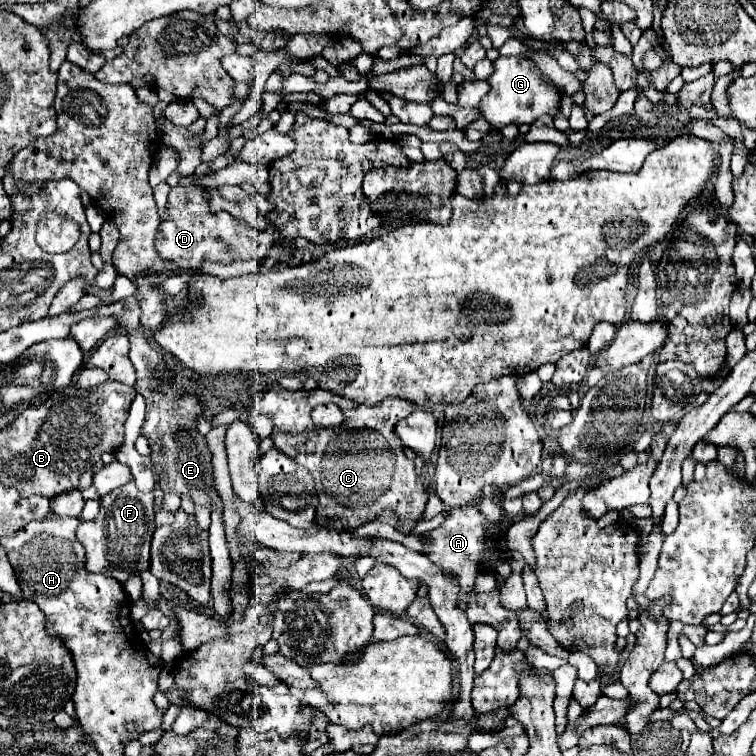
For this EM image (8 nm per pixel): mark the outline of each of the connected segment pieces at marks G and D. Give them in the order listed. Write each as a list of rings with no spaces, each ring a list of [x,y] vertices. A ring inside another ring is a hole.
[[[499,56],[493,66],[495,70],[487,78],[491,90],[479,104],[481,116],[489,124],[493,124],[495,128],[503,128],[507,124],[533,124],[543,114],[555,116],[559,112],[561,92],[553,86],[553,82],[545,80],[535,62],[525,56]]]
[[[175,186],[169,192],[167,216],[159,226],[155,248],[157,252],[173,262],[179,270],[199,268],[201,262],[235,262],[235,260],[257,260],[269,256],[273,246],[273,236],[265,230],[255,230],[241,220],[235,220],[227,212],[209,212],[209,194],[199,186]]]

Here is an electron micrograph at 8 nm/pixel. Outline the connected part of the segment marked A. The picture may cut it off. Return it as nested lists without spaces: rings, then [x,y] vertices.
[[[463,506],[463,508],[457,508],[457,510],[449,510],[449,516],[447,520],[439,526],[441,530],[431,530],[427,534],[429,538],[429,546],[425,548],[425,554],[443,570],[455,574],[459,578],[459,584],[461,584],[461,592],[459,592],[459,606],[465,608],[467,604],[467,594],[475,594],[473,590],[473,582],[475,582],[475,574],[479,572],[479,558],[483,556],[483,546],[481,542],[493,542],[495,538],[487,540],[485,538],[485,520],[483,516],[479,514],[477,506]]]

